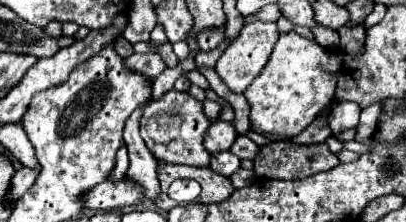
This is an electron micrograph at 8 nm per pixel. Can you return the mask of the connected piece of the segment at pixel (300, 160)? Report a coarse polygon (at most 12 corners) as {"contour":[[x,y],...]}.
{"contour":[[325,143],[261,147],[255,175],[303,179],[339,159]]}

